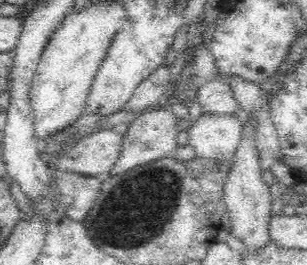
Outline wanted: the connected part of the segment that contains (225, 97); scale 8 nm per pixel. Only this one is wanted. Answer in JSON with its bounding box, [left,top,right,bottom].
[197,79,240,116]

